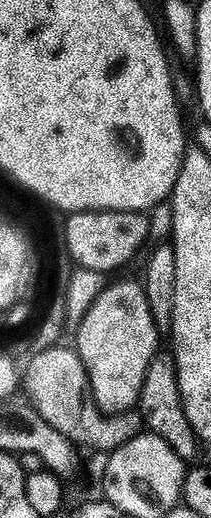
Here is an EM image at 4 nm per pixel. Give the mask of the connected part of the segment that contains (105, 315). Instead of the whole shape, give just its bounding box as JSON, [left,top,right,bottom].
[75,279,159,414]

